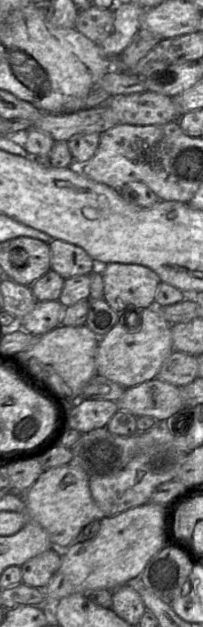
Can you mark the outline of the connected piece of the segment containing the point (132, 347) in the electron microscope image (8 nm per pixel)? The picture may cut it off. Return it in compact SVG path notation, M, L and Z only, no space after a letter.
M153 306L145 309L131 308L120 315L120 320L118 321L118 323L102 338L99 338L99 344L96 351L96 374L103 376L123 386L124 388L131 388L158 377L158 373L161 369L161 366L170 356L170 354L174 351L173 343L172 343L171 325L160 316L160 314L158 313L158 307L163 307L163 306Z

